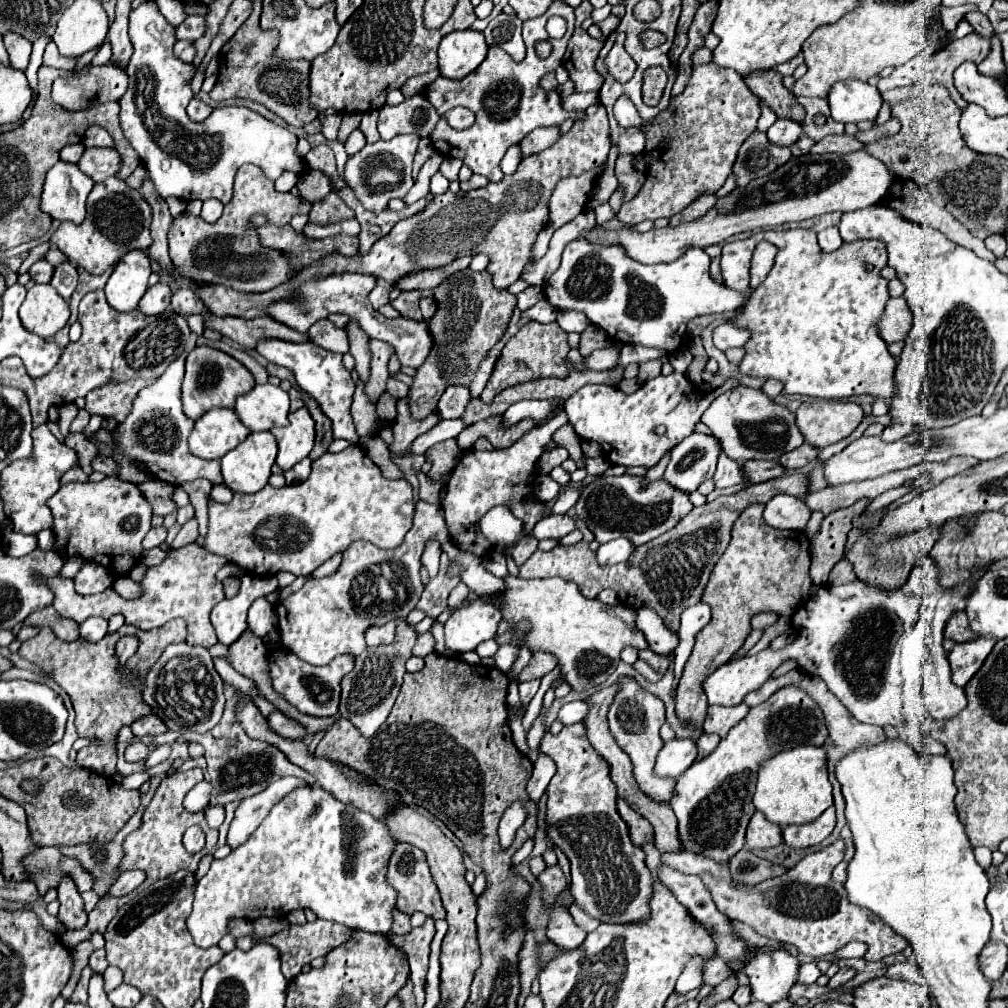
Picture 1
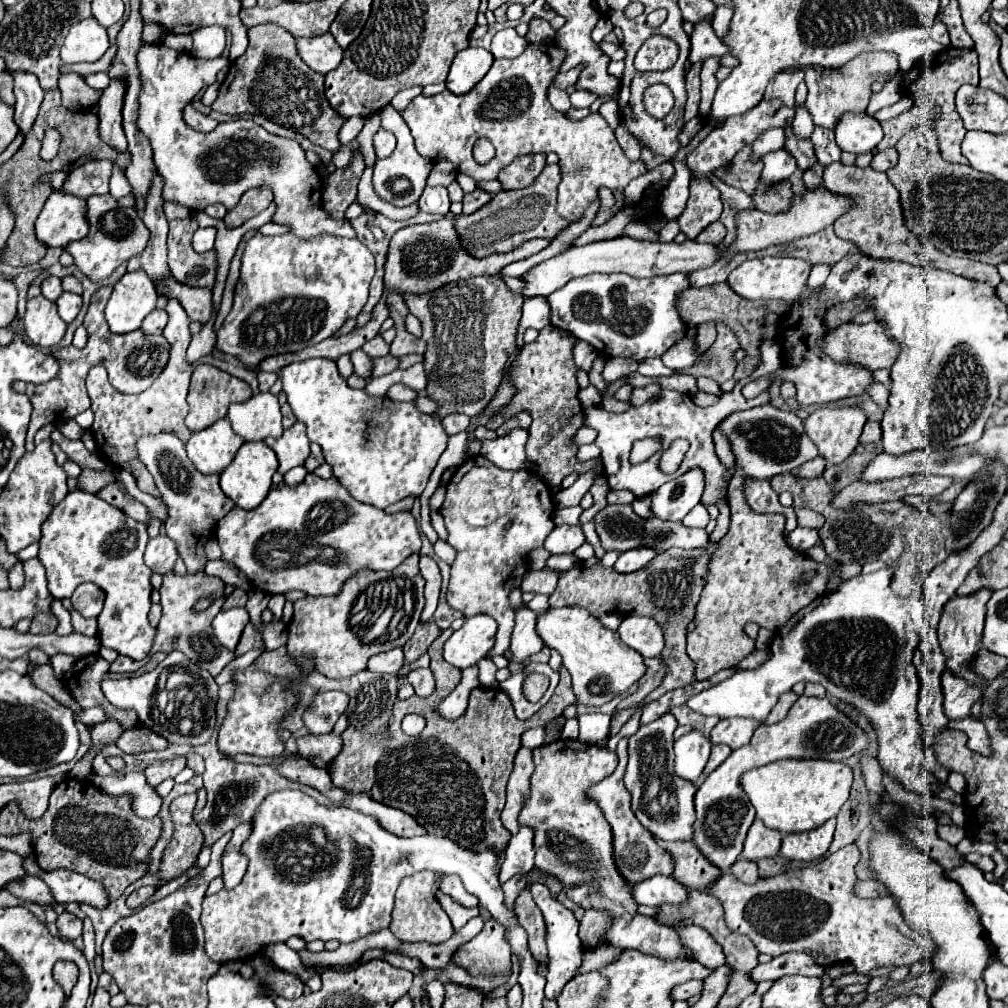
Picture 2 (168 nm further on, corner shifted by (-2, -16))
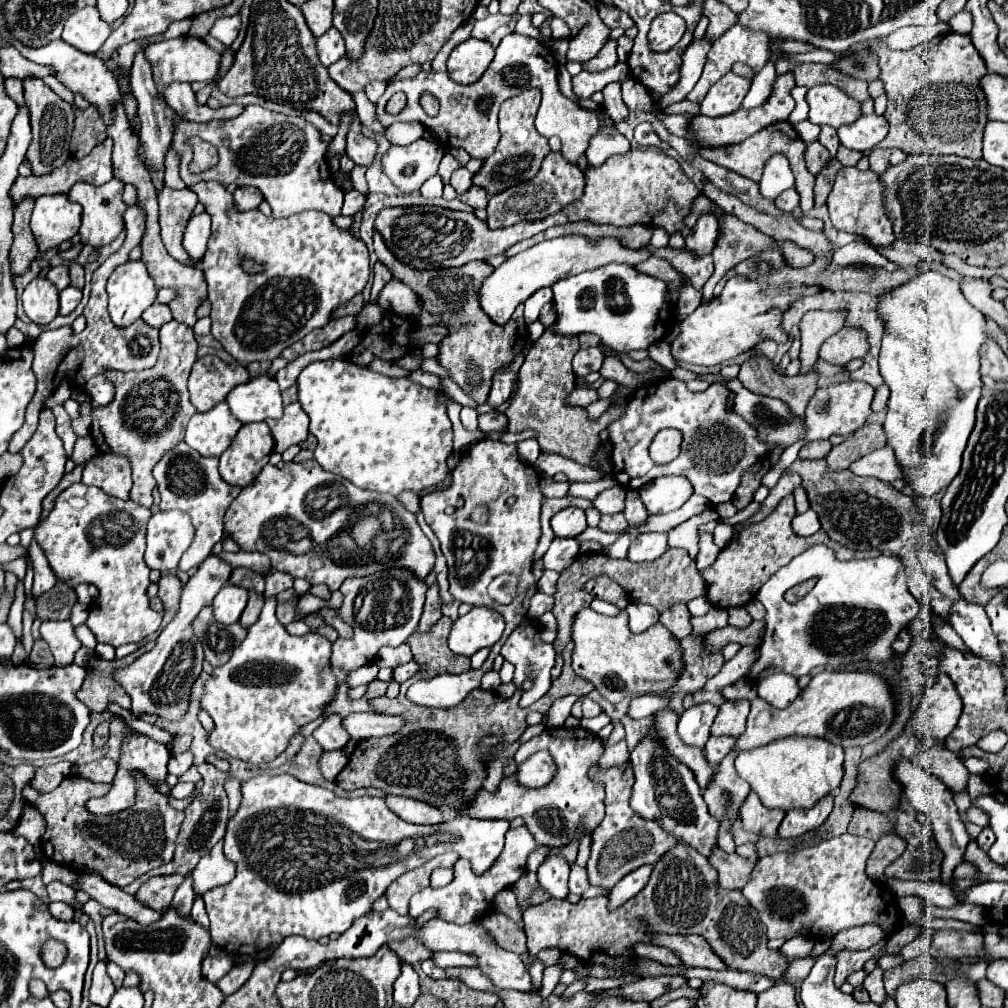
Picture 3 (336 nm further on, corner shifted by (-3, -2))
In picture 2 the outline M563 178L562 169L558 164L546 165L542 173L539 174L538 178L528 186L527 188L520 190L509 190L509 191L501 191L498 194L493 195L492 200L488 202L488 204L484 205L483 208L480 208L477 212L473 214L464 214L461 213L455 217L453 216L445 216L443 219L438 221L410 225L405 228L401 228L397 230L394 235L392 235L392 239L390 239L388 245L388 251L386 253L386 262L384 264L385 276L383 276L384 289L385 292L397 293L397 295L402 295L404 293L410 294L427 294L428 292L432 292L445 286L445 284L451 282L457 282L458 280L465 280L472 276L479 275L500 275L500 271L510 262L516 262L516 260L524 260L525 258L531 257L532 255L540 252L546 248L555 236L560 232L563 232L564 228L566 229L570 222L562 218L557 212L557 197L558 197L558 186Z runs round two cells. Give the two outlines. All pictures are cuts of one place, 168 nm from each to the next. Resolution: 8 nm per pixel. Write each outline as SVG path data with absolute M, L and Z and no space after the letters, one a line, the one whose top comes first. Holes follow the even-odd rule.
M558 164L546 165L538 178L527 188L501 191L473 214L461 213L454 217L457 235L469 255L485 258L506 253L535 238L554 239L570 222L557 212L558 186L563 178Z
M445 216L436 222L410 225L397 230L395 234L392 235L392 239L390 239L386 253L386 262L384 264L384 289L385 292L397 293L397 295L404 293L427 294L428 292L445 286L445 284L465 280L472 276L500 275L500 271L506 265L510 264L510 262L512 263L516 262L516 260L524 260L525 258L531 257L546 248L552 240L553 239L535 238L533 240L527 240L527 242L522 243L520 247L516 247L510 252L496 253L491 254L491 256L486 256L485 258L480 258L469 255L469 253L465 251L464 245L461 244L461 238L457 235L453 216Z

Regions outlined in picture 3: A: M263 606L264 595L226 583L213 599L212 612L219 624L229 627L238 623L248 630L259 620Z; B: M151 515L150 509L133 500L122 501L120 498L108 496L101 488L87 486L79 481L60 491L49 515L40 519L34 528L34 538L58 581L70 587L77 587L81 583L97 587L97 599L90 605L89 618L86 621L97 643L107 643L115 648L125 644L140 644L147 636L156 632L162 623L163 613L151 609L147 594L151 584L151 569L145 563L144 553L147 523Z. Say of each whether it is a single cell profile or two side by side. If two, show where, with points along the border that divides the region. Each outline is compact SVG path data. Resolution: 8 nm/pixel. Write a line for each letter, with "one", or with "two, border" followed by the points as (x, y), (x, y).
A: two, border (248, 590), (246, 595), (247, 601), (239, 616), (238, 623)
B: one

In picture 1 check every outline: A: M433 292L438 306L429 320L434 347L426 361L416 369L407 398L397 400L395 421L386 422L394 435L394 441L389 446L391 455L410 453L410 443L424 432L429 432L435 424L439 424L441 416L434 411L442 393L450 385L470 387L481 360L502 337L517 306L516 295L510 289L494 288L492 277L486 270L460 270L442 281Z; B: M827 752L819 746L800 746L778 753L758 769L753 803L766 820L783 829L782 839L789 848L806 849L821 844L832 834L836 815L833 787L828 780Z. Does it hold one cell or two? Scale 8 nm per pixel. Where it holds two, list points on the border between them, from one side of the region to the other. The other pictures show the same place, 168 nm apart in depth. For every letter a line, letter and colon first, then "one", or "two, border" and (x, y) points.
A: two, border (407, 398), (408, 411), (415, 419), (421, 419), (430, 412), (434, 412)
B: two, border (832, 807), (828, 807), (812, 821), (786, 825), (782, 828)

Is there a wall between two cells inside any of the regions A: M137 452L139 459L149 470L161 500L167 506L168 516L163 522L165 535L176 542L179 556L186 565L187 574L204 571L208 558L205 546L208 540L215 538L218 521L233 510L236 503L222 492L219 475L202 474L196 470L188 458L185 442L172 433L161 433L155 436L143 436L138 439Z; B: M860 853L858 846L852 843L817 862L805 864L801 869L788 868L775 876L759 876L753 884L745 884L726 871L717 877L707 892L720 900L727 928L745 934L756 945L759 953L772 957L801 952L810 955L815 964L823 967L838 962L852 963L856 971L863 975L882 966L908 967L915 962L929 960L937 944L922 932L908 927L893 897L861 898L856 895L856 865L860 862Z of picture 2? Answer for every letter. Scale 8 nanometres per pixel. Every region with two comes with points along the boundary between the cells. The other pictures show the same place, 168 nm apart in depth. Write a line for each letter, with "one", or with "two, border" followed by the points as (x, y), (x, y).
A: one
B: one

